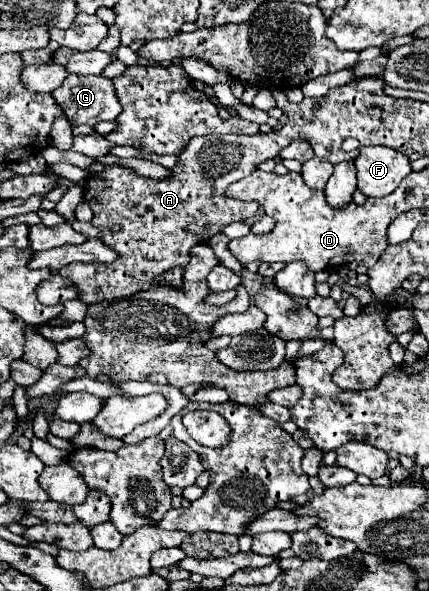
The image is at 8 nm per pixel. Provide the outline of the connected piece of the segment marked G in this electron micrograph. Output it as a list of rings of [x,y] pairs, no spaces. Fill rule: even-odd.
[[[68,74],[52,94],[72,126],[116,120],[122,112],[118,98],[112,96],[112,80],[104,76]]]

